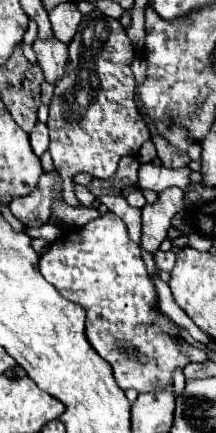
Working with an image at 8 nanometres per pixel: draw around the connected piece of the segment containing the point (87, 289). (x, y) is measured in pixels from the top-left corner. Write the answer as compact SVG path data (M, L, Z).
M112 212L88 222L84 228L80 228L78 232L72 232L72 236L68 238L58 238L54 244L50 244L48 252L40 258L40 272L42 276L70 302L76 302L80 304L84 310L86 310L86 336L88 336L88 342L92 344L92 348L112 366L114 370L114 378L118 382L120 388L134 388L138 392L156 392L158 388L164 388L164 386L170 386L172 384L172 372L178 368L178 366L186 366L190 360L180 352L180 344L184 344L184 340L178 336L178 324L174 324L166 314L162 314L158 310L158 296L156 296L156 290L154 290L154 284L150 282L148 278L148 272L146 272L146 266L142 262L142 256L140 256L140 246L134 244L130 238L128 238L128 232L126 232L126 224L114 216Z

